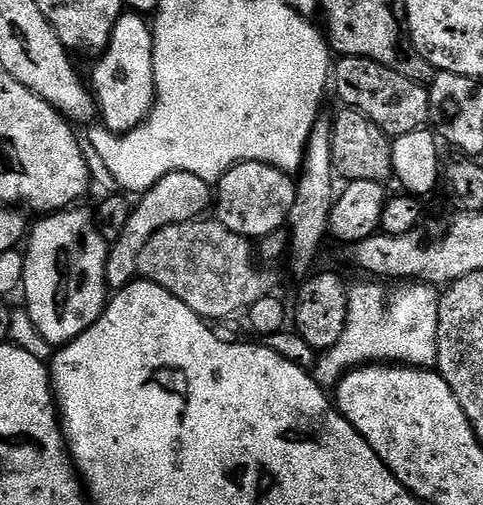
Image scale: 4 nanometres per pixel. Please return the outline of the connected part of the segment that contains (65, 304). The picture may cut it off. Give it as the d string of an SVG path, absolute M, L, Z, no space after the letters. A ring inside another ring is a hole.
M75 205L64 211L47 214L38 224L33 224L24 247L24 258L20 268L20 291L26 294L24 309L32 317L32 325L40 329L40 337L50 343L51 348L65 347L80 337L102 316L108 302L106 285L106 238L98 232L93 210L85 211L82 205Z

